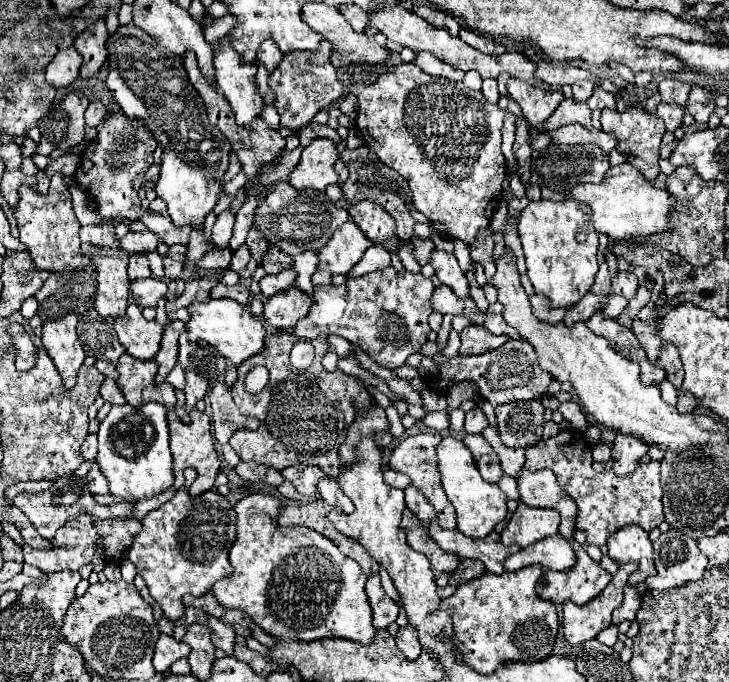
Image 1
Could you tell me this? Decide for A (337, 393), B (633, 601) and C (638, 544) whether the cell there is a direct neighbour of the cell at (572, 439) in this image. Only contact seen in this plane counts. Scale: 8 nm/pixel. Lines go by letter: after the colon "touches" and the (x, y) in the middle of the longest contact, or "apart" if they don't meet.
A: apart
B: apart
C: touches (627, 525)

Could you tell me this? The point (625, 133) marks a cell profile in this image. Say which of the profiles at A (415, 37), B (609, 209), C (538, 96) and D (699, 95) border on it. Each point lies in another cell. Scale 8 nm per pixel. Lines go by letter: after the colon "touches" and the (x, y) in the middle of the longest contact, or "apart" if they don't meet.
A: apart
B: touches (639, 171)
C: apart
D: apart

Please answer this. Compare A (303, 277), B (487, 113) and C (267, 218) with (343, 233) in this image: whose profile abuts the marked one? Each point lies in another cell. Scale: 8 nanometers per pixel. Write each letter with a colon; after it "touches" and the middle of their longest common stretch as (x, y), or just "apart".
A: touches (318, 260)
B: apart
C: touches (332, 234)

